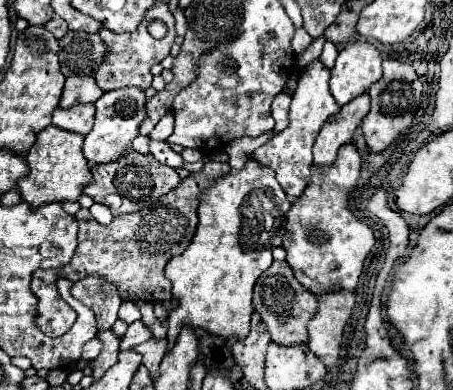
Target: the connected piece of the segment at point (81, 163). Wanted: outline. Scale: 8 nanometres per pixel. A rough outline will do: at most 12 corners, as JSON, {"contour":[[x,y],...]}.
{"contour":[[48,125],[18,189],[30,207],[78,201],[92,181],[82,137]]}

